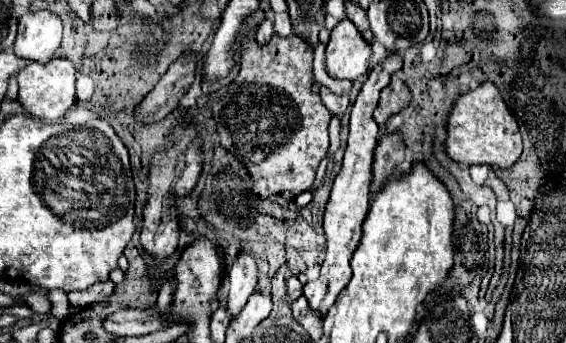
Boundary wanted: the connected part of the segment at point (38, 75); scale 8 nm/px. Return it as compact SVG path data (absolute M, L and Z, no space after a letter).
M56 57L54 61L46 65L30 63L18 73L18 101L22 107L42 121L58 121L66 115L66 111L76 101L76 67L62 57Z

